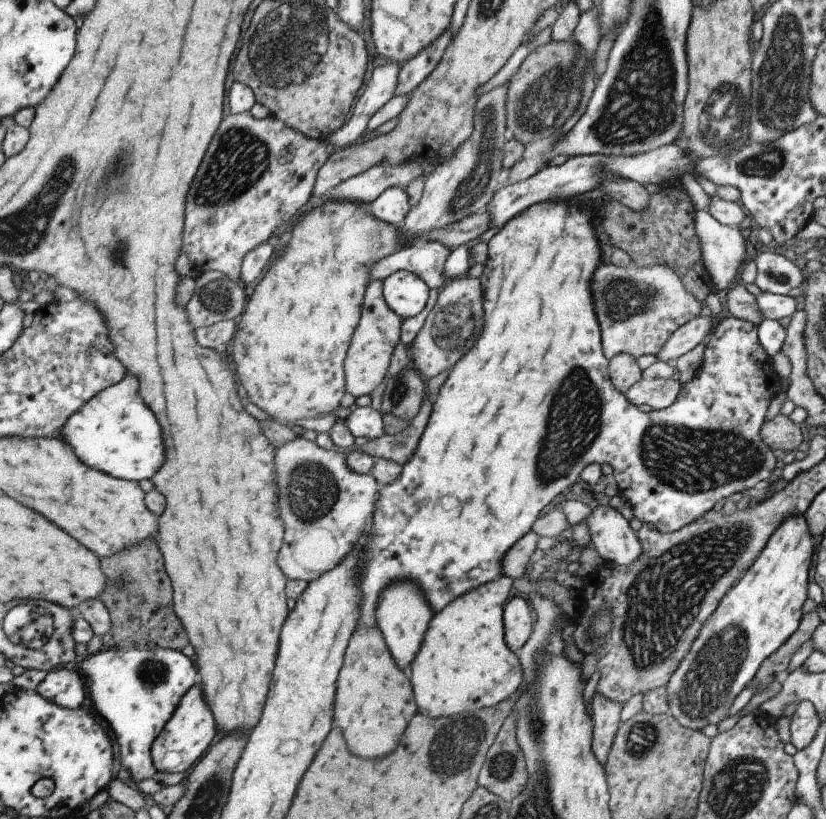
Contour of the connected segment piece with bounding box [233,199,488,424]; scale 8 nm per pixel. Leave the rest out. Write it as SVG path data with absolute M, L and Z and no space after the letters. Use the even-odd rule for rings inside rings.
M325 199L320 205L303 213L303 216L299 217L298 222L292 226L292 229L290 230L291 238L289 238L289 242L284 246L282 255L279 255L270 265L268 265L267 272L265 272L263 278L259 280L254 293L250 297L244 314L238 320L238 329L236 335L233 337L233 348L235 348L235 350L233 350L233 360L239 364L239 366L237 366L237 370L239 370L239 378L241 378L243 386L245 386L245 390L249 392L251 400L253 400L263 412L267 412L271 418L281 420L281 424L284 424L287 421L299 420L299 418L315 418L316 416L331 413L332 410L337 408L341 396L346 392L344 389L344 370L342 362L353 331L355 330L360 317L364 292L366 291L366 286L369 282L368 271L370 270L370 266L386 256L400 251L402 248L408 247L408 244L412 245L419 238L423 241L433 240L436 243L441 243L446 247L455 249L459 244L477 238L477 236L487 230L487 228L488 215L486 214L486 211L481 211L473 215L467 215L465 218L448 224L446 227L433 230L431 234L421 236L415 235L414 237L407 238L405 235L400 235L398 233L396 225L377 220L370 213L369 203L358 203L357 201L345 199Z

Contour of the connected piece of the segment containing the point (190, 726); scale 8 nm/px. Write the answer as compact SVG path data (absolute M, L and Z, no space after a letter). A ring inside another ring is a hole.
M197 684L191 688L191 692L183 698L183 704L179 704L179 712L175 711L171 716L169 724L164 728L151 747L155 766L163 773L185 773L195 762L199 762L205 752L212 747L219 735L217 734L217 722L209 708L209 704L203 698L203 690Z

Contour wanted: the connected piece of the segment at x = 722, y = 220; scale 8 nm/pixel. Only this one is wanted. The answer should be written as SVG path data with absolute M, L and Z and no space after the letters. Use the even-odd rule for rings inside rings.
M701 179L699 180L699 184L705 194L710 198L707 212L719 222L719 224L736 227L742 221L746 213L743 206L741 206L739 202L734 203L721 200L721 198L716 195L716 186L708 180Z

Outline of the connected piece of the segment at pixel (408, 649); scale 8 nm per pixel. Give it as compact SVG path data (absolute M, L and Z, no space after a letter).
M387 584L385 592L378 598L377 607L374 608L375 626L380 630L391 658L401 670L406 672L414 659L432 613L415 584Z

